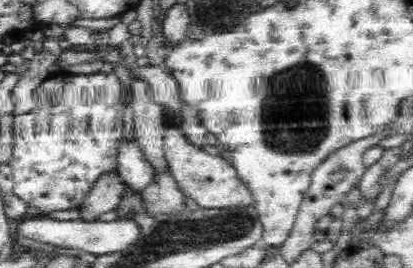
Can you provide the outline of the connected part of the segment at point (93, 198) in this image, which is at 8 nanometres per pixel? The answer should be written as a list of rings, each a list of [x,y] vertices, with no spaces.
[[[119,174],[102,177],[78,208],[78,219],[81,222],[97,222],[105,212],[117,211],[125,190],[127,188]]]

